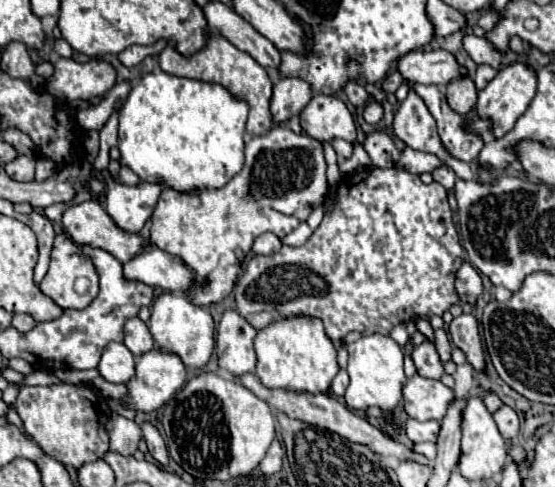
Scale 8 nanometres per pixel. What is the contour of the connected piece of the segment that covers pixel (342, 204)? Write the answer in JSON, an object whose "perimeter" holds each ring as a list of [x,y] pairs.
{"perimeter":[[[403,167],[365,169],[339,183],[333,211],[325,215],[323,223],[303,247],[283,245],[279,253],[255,255],[245,265],[233,291],[235,309],[257,331],[275,323],[275,319],[307,315],[323,321],[329,339],[341,339],[351,331],[359,331],[361,335],[389,335],[399,323],[417,319],[429,321],[433,315],[443,315],[459,301],[453,287],[453,273],[463,263],[461,255],[463,247],[459,245],[443,185],[435,181],[425,185],[419,175],[413,175]]]}

